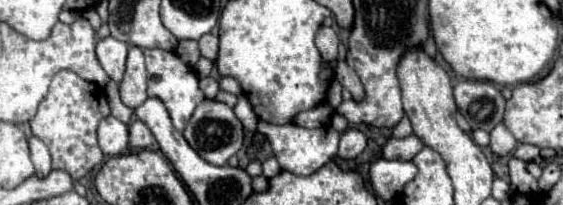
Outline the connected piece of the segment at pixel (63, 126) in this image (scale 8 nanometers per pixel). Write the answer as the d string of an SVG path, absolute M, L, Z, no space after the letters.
M59 71L31 119L31 131L49 147L53 169L63 169L73 179L81 179L103 161L103 153L97 145L97 125L107 115L109 105L101 87L81 79L73 71Z

